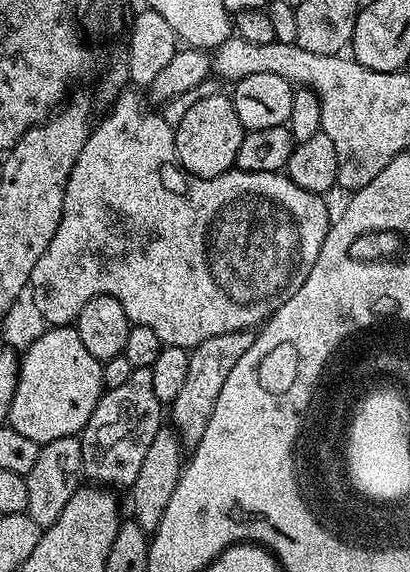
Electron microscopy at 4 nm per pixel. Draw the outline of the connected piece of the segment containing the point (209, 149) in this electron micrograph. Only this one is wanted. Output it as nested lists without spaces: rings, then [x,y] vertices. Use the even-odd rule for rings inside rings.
[[[217,90],[209,97],[193,102],[175,130],[175,158],[179,167],[197,178],[217,178],[235,167],[237,150],[241,147],[245,131],[241,118],[233,106],[230,95]]]

